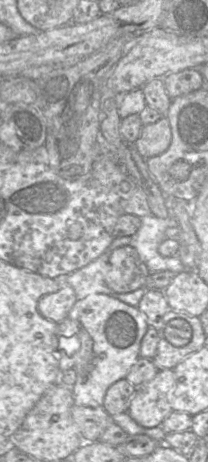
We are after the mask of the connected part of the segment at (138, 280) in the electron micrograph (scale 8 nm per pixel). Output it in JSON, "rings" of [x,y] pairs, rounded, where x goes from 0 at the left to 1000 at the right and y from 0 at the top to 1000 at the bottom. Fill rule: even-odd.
{"rings":[[[625,532],[553,539],[500,582],[505,613],[558,634],[630,634],[692,621],[716,595],[663,545]]]}

